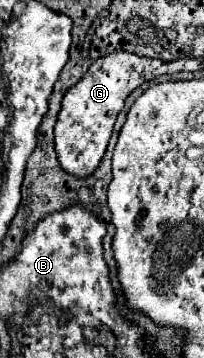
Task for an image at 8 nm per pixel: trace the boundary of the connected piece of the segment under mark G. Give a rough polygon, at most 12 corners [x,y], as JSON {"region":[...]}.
{"region":[[113,52],[67,90],[55,124],[61,166],[93,174],[125,98],[185,60]]}

